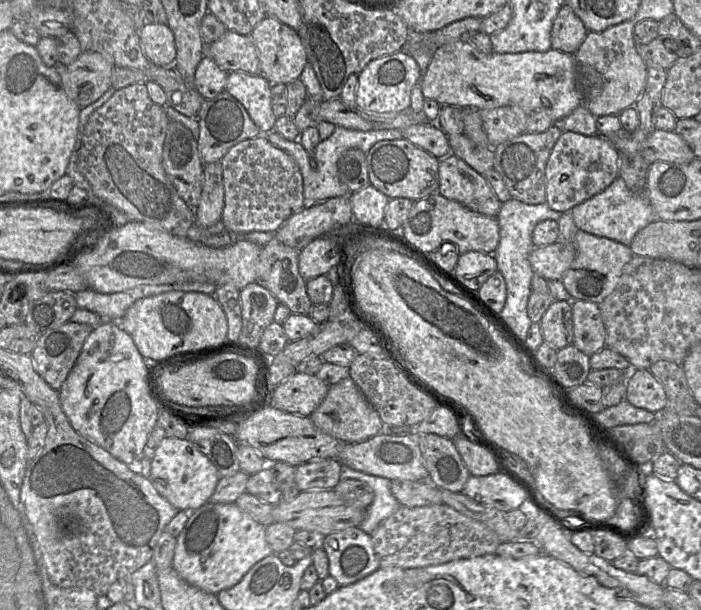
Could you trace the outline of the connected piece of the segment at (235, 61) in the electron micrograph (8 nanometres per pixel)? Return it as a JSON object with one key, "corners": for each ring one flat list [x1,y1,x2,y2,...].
{"corners":[[227,30,221,38,206,45,205,54,226,72,261,74,257,50,250,35]]}

